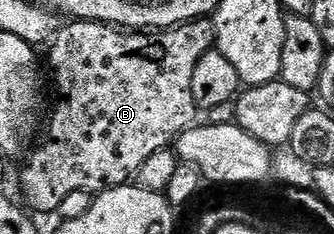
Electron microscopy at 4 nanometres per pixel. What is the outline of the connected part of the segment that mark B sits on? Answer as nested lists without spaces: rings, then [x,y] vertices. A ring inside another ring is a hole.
[[[200,17],[197,21],[188,21],[170,29],[156,31],[126,31],[116,25],[104,25],[102,21],[76,19],[62,24],[47,49],[49,50],[49,69],[53,72],[53,89],[57,92],[57,106],[53,109],[53,126],[49,129],[49,138],[37,150],[34,148],[28,154],[29,162],[21,169],[21,189],[25,192],[26,199],[29,200],[28,208],[34,214],[50,213],[53,215],[63,203],[63,199],[71,195],[71,191],[91,191],[96,195],[102,193],[104,189],[114,189],[120,185],[130,184],[143,167],[143,163],[147,163],[147,159],[155,155],[155,151],[170,148],[177,138],[186,133],[188,129],[192,129],[198,120],[199,110],[195,103],[195,95],[191,95],[191,79],[195,76],[195,67],[199,59],[203,59],[203,55],[207,55],[207,51],[211,51],[216,44],[215,27],[209,17]]]

